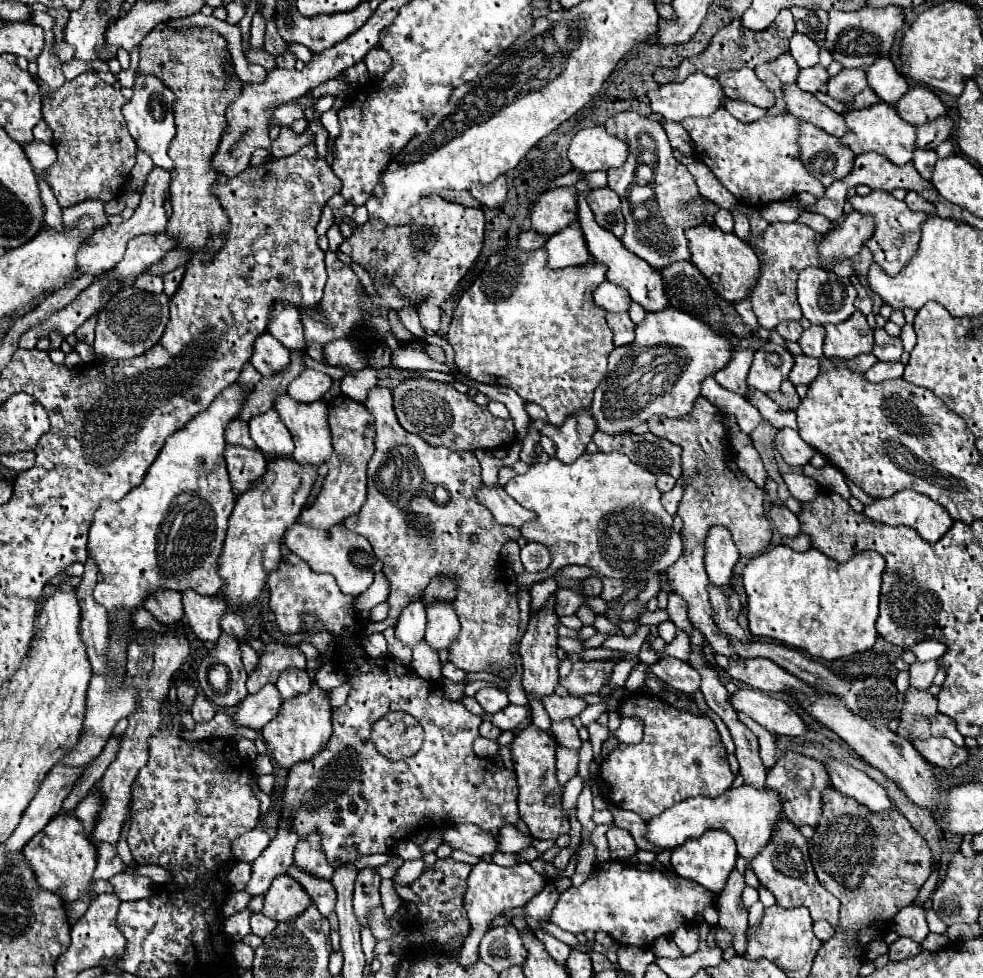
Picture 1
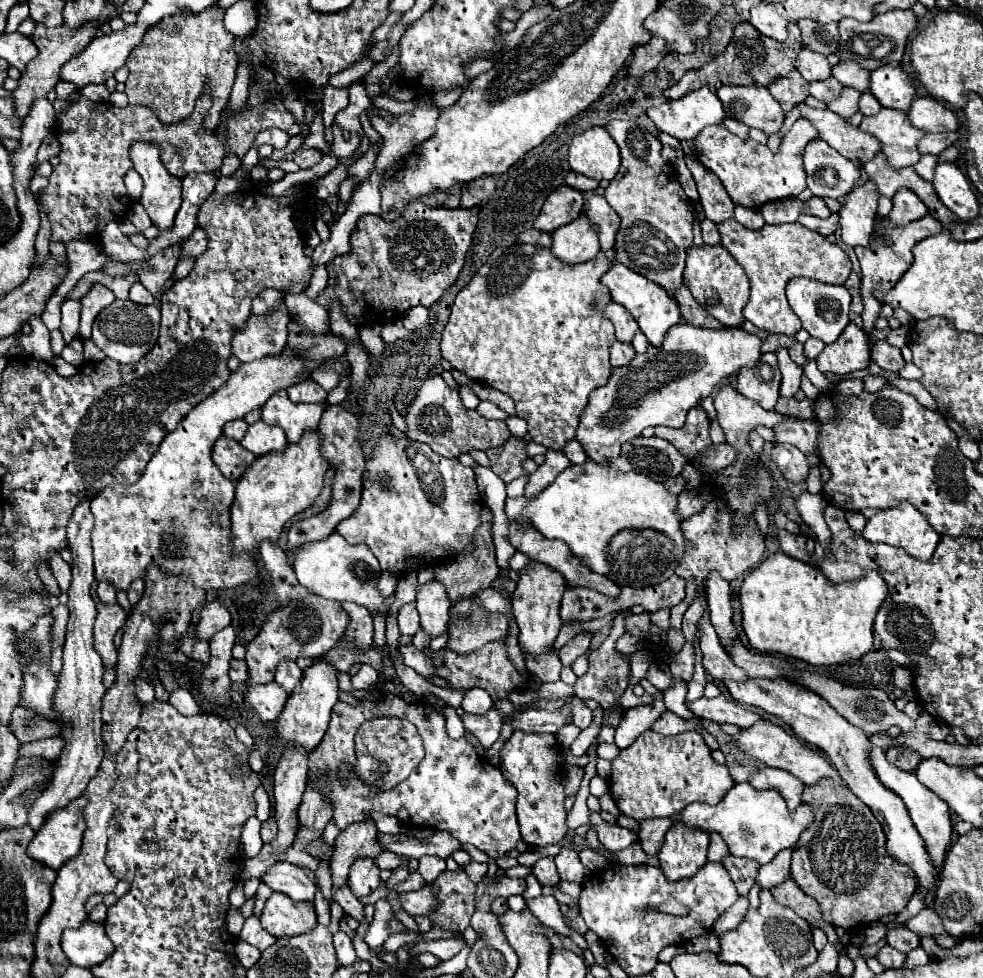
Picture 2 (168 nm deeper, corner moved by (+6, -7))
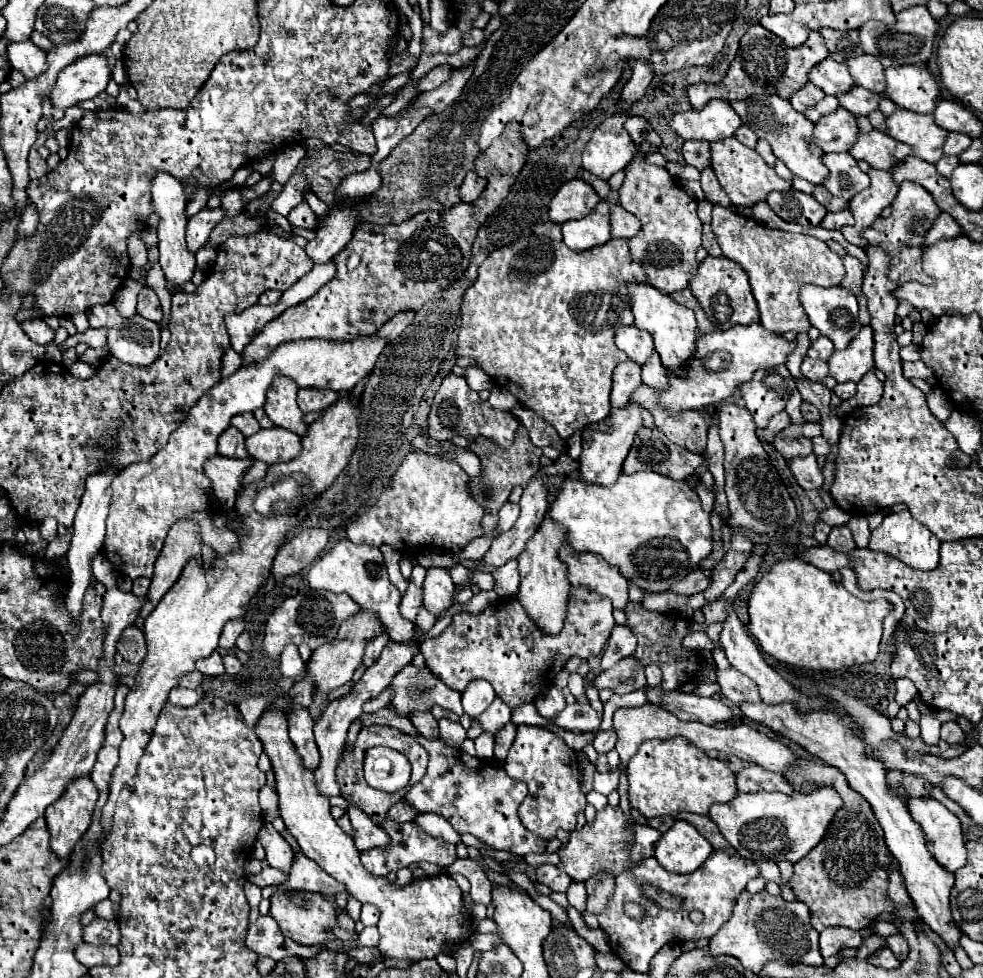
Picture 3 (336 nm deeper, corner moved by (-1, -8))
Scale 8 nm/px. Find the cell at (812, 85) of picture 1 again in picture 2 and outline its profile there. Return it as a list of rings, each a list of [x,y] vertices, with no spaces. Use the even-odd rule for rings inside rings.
[[[834,77],[810,83],[810,95],[820,99],[820,101],[826,101],[826,103],[836,99],[836,97],[840,97],[842,89],[844,89],[844,85],[838,79],[834,79]]]

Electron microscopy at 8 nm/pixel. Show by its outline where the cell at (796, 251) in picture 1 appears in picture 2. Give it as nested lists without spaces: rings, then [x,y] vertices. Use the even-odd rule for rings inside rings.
[[[726,219],[716,223],[716,227],[720,231],[720,245],[724,245],[724,249],[744,267],[750,281],[750,299],[744,307],[744,317],[768,333],[796,335],[802,329],[798,315],[792,313],[784,295],[784,287],[792,277],[808,277],[840,285],[852,271],[848,255],[838,245],[800,223],[764,225],[754,231],[740,225],[736,219]]]

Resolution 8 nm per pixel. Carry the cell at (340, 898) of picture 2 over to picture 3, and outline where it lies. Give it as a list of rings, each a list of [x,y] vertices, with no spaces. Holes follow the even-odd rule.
[[[303,854],[295,856],[289,880],[277,888],[277,892],[297,892],[297,890],[323,892],[323,894],[331,894],[331,896],[343,892],[347,898],[351,898],[345,884],[341,884],[333,876],[329,876],[325,870],[321,870],[313,860],[309,860]]]

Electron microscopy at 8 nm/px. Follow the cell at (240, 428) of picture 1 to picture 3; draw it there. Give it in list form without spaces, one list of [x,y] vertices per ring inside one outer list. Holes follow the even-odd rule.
[[[249,412],[249,414],[233,416],[231,426],[235,426],[243,436],[251,436],[251,434],[255,434],[255,432],[259,430],[259,424],[257,424],[257,420],[253,418],[253,414],[251,414],[251,412]]]

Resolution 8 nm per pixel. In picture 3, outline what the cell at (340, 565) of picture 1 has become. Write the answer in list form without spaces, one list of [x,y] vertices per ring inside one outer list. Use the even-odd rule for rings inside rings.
[[[343,538],[331,550],[327,550],[319,560],[313,562],[313,566],[307,572],[307,580],[313,590],[329,590],[335,594],[347,592],[363,610],[373,612],[379,618],[379,622],[385,626],[385,632],[393,642],[407,644],[413,650],[413,654],[419,652],[419,644],[413,640],[415,624],[401,618],[399,614],[401,594],[389,582],[385,560],[377,546],[367,546],[367,544],[357,546],[349,538]]]

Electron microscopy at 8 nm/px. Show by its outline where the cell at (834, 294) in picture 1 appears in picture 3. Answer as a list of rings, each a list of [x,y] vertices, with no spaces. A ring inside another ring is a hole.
[[[803,284],[799,290],[799,300],[811,320],[811,326],[815,326],[823,336],[827,336],[837,350],[843,350],[861,328],[861,324],[857,322],[857,298],[847,288],[841,286],[821,288],[815,284]]]

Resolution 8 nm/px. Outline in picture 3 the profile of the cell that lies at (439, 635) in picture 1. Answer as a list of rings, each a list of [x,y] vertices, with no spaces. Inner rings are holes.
[[[429,568],[423,584],[423,606],[439,618],[453,604],[455,584],[447,568]]]

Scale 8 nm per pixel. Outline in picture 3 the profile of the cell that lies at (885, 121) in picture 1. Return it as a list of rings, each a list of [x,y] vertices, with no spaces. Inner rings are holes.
[[[897,108],[887,118],[887,134],[911,146],[913,154],[925,162],[935,164],[943,156],[943,142],[947,130],[941,130],[931,114],[917,114]]]

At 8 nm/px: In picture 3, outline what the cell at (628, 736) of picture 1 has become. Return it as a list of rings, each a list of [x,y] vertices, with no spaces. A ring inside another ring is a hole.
[[[629,602],[625,606],[625,614],[627,614],[627,626],[633,630],[633,634],[637,636],[637,642],[639,642],[633,656],[639,658],[644,666],[657,664],[661,668],[661,672],[663,672],[661,690],[663,692],[673,692],[677,686],[697,678],[699,656],[697,656],[697,652],[685,650],[681,646],[681,640],[689,634],[689,622],[685,622],[683,616],[647,612],[641,608],[641,604],[633,604],[633,602]]]

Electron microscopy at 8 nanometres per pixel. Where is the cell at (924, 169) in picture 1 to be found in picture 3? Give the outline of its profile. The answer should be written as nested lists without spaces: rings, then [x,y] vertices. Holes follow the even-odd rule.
[[[943,156],[943,158],[935,164],[935,168],[937,168],[937,172],[939,172],[941,176],[949,178],[951,172],[953,172],[953,168],[955,168],[957,164],[959,164],[959,156]]]

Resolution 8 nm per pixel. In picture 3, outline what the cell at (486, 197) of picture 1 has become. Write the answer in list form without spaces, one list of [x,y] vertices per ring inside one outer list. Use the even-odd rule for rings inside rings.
[[[469,172],[465,176],[463,186],[461,186],[461,200],[463,202],[475,202],[481,196],[481,192],[485,190],[485,186],[487,186],[485,178],[477,176],[477,172]]]

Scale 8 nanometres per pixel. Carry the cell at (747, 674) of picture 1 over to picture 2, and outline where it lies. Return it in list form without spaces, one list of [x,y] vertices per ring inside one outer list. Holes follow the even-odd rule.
[[[748,679],[744,683],[736,683],[736,681],[726,681],[726,689],[730,691],[732,699],[742,703],[742,705],[752,705],[758,707],[778,719],[782,719],[786,725],[790,725],[796,733],[796,737],[804,739],[806,743],[816,745],[818,749],[822,749],[830,763],[836,767],[836,771],[840,773],[844,785],[858,797],[862,799],[874,813],[874,817],[880,821],[884,833],[886,833],[886,851],[894,857],[894,861],[908,865],[918,881],[918,891],[926,891],[926,899],[928,905],[926,907],[934,907],[934,899],[936,899],[936,883],[938,883],[938,871],[934,869],[930,855],[926,853],[926,847],[922,845],[922,837],[918,833],[918,829],[914,829],[914,823],[910,821],[910,815],[906,811],[904,801],[896,795],[890,793],[890,789],[882,787],[882,783],[878,781],[872,765],[870,765],[870,749],[872,743],[866,737],[866,733],[862,733],[862,729],[850,725],[834,707],[830,707],[822,697],[818,697],[814,691],[808,689],[800,689],[798,685],[790,685],[786,681],[768,681],[768,679]]]

